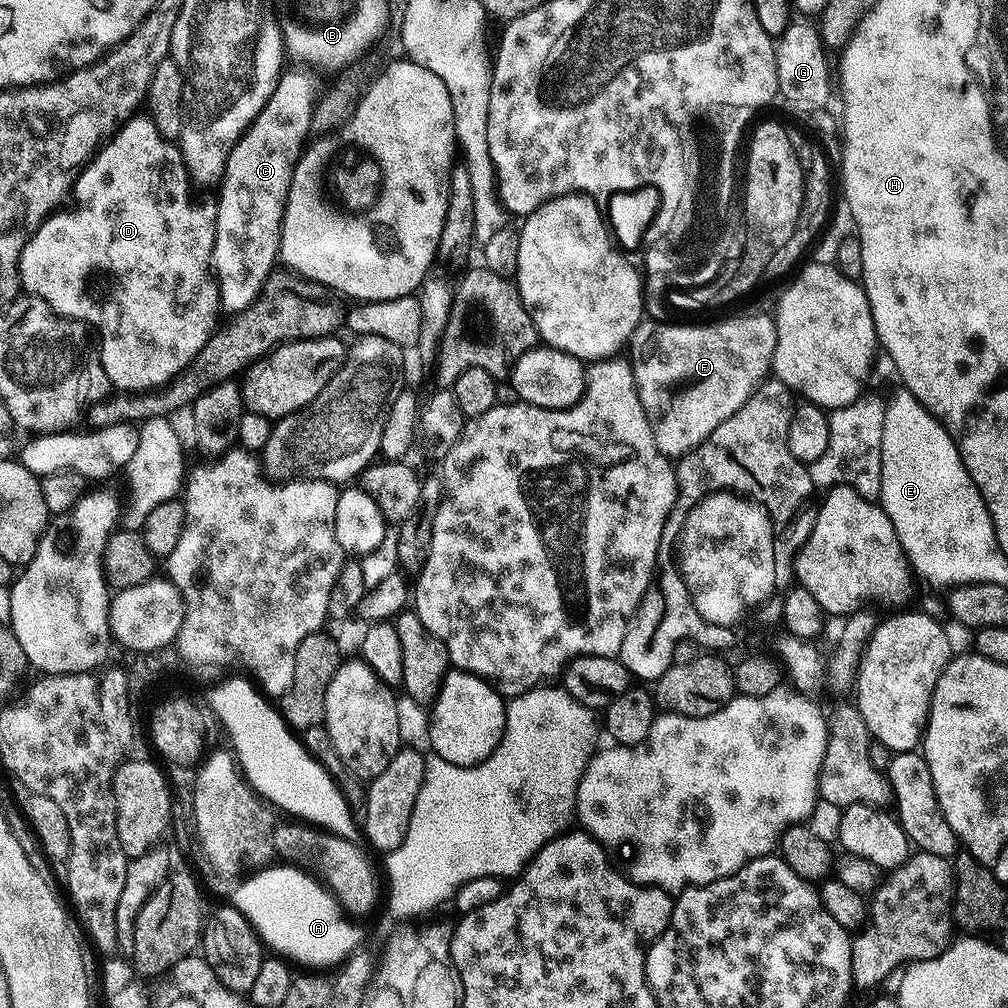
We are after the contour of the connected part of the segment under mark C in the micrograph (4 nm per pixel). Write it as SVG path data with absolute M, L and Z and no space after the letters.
M304 70L296 71L300 72L285 71L281 75L274 86L274 94L270 94L258 118L254 118L254 122L240 136L240 141L228 155L224 178L218 186L220 201L214 204L216 237L212 266L216 284L220 287L220 306L228 314L235 314L249 308L258 298L262 286L268 281L268 276L278 264L284 207L288 201L292 169L299 162L301 152L309 143L311 114L318 99L316 84L307 76L309 73Z

